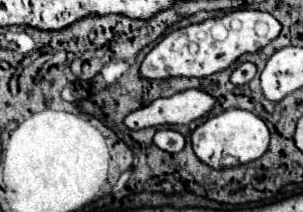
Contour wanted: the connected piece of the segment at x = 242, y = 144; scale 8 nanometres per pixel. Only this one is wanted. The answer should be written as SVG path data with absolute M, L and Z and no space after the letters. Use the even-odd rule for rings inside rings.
M227 109L211 119L207 119L205 123L201 123L193 133L191 133L191 145L195 155L217 155L217 151L223 155L229 153L233 149L233 145L237 145L235 149L235 157L239 159L239 163L249 163L259 159L269 147L269 128L261 117L251 115L251 119L239 119L237 125L237 109Z

